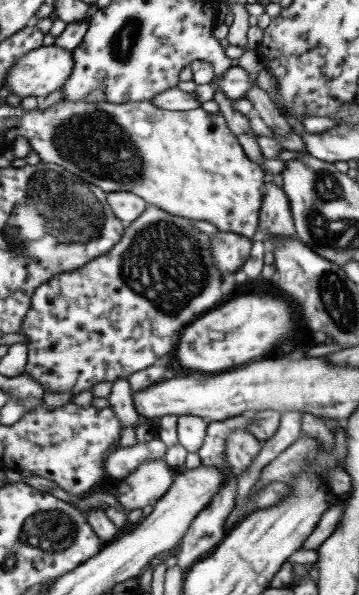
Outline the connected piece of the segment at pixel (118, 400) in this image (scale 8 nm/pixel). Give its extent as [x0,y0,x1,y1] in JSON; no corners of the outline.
[108,377,142,447]

